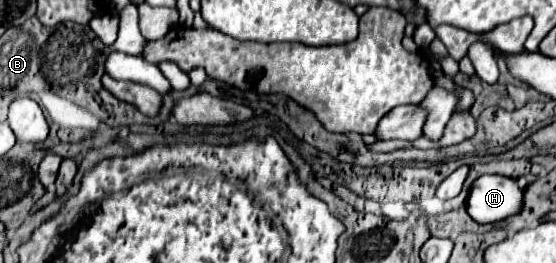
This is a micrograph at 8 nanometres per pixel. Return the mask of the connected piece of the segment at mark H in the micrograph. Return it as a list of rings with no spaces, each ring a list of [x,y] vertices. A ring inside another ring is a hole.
[[[483,175],[473,183],[467,211],[477,223],[495,223],[517,215],[523,205],[523,191],[517,181],[503,175]]]

